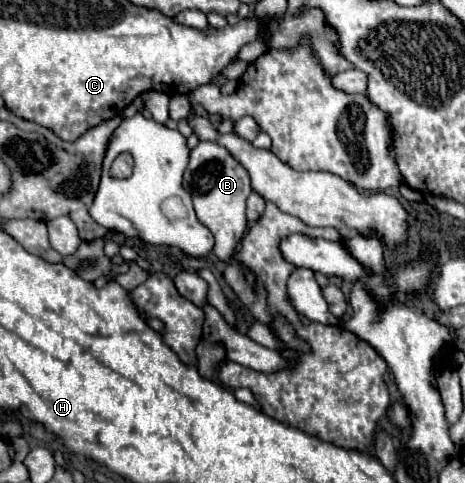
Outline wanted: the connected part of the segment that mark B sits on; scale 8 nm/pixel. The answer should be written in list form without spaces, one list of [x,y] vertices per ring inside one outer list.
[[[200,141],[190,151],[190,163],[188,163],[188,169],[184,171],[182,185],[192,195],[196,215],[212,231],[216,239],[214,253],[222,261],[236,265],[238,263],[236,247],[246,231],[246,199],[252,191],[248,171],[232,157],[232,153],[226,147],[214,141]]]

